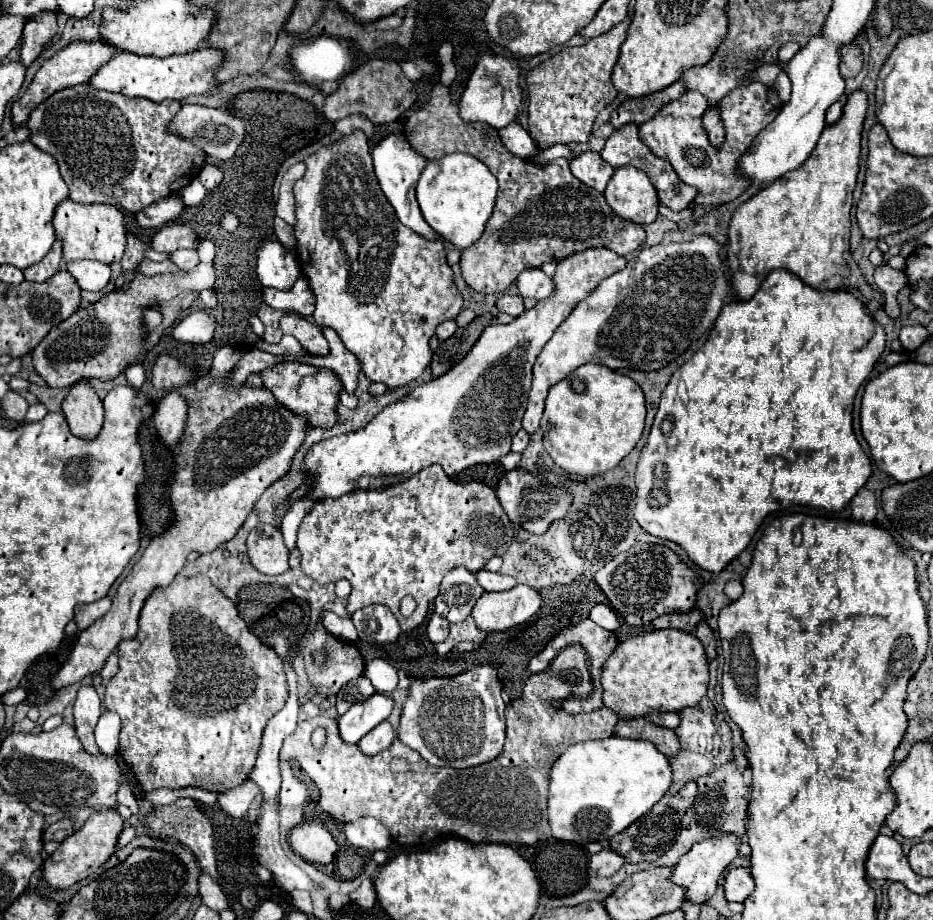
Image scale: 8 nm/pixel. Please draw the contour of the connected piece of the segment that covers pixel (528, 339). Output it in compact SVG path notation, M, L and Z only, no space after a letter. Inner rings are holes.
M588 248L584 252L576 252L568 256L566 260L560 260L552 276L554 280L552 298L540 300L534 308L524 310L510 324L492 322L490 326L486 326L482 336L478 338L478 342L472 346L472 350L462 362L458 362L444 376L416 386L400 402L386 406L362 430L348 432L338 438L330 438L326 442L312 446L304 460L306 474L314 478L314 488L310 492L310 498L314 500L340 498L362 486L392 486L396 482L408 480L410 476L414 476L416 472L420 472L430 464L440 464L444 472L452 476L474 464L490 464L496 462L500 456L508 454L512 436L522 428L520 422L524 416L528 390L532 382L532 366L542 346L550 340L558 324L564 318L568 318L568 314L574 310L578 302L582 302L590 292L594 292L604 278L622 270L624 266L626 260L608 248Z

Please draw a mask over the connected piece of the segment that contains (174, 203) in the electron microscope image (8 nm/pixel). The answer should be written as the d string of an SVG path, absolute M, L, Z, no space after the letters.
M168 196L156 204L150 204L144 210L136 212L136 222L142 228L160 228L160 226L176 220L176 216L180 216L182 210L184 210L182 198L180 196Z

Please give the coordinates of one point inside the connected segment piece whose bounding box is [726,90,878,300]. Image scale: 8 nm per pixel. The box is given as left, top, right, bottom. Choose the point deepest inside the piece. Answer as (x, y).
(801, 223)

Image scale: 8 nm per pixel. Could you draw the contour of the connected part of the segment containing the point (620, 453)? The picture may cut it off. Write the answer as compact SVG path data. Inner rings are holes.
M584 364L554 384L548 392L540 430L554 464L578 476L596 476L614 468L642 436L644 394L628 376L606 366Z

